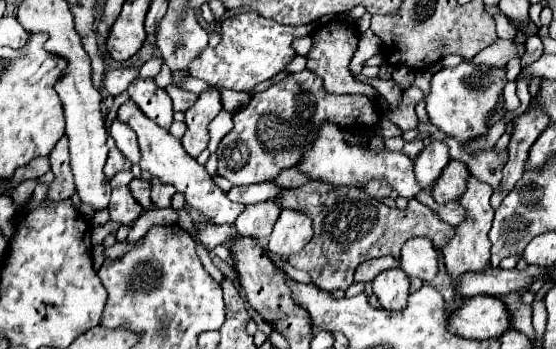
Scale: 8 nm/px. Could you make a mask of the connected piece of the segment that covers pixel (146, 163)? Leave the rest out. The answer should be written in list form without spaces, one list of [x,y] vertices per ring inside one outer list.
[[[125,101],[119,111],[117,111],[117,119],[121,119],[121,123],[129,125],[139,139],[139,149],[141,149],[141,171],[151,173],[153,179],[159,179],[161,183],[167,185],[175,185],[177,192],[185,195],[185,201],[189,207],[197,209],[199,213],[205,215],[207,221],[215,223],[215,225],[233,225],[235,219],[243,213],[243,205],[229,201],[229,197],[215,185],[213,178],[208,174],[203,165],[199,165],[181,145],[179,139],[175,139],[173,135],[169,135],[167,129],[159,127],[157,123],[153,123],[151,119],[147,119],[133,101]]]

